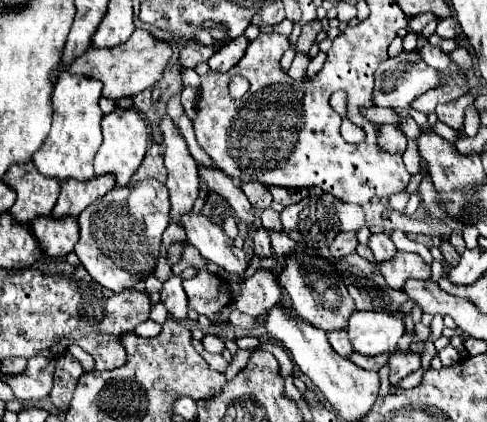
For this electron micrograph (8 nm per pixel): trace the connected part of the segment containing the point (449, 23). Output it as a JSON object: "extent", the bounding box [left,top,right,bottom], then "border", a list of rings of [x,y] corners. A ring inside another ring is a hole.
{"extent":[436,19,456,39],"border":[[[442,19],[442,21],[438,21],[438,27],[436,27],[436,33],[440,35],[440,37],[444,37],[444,39],[456,39],[456,23],[454,23],[454,19]]]}

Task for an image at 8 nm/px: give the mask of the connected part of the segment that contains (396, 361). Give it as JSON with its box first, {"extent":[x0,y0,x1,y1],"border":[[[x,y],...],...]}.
{"extent":[390,353,420,387],"border":[[[392,353],[390,355],[390,385],[396,387],[400,379],[408,377],[410,373],[420,369],[420,355],[416,353]]]}

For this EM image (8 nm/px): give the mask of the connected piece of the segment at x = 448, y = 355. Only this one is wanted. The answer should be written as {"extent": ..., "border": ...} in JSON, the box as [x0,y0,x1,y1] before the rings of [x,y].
{"extent":[437,345,460,367],"border":[[[448,345],[437,354],[444,367],[452,366],[460,361],[460,357],[456,349],[452,345]]]}

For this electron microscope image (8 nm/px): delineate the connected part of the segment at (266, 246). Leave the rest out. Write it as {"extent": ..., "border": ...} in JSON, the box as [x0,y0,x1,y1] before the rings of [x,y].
{"extent":[252,229,272,259],"border":[[[266,229],[264,231],[254,231],[252,233],[252,241],[254,241],[254,251],[260,259],[264,257],[272,257],[272,247],[270,247],[270,239],[266,239]]]}

